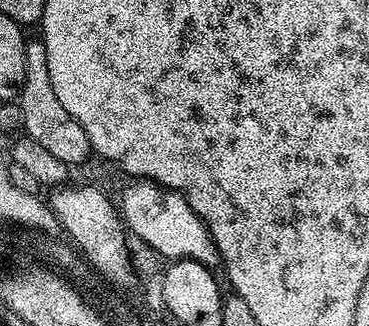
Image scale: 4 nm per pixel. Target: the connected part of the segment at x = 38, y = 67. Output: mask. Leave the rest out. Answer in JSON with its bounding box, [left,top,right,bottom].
[17,39,92,167]

